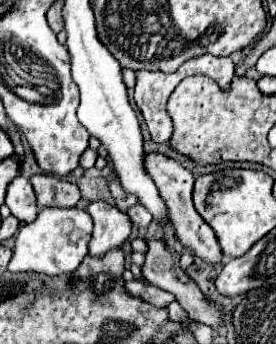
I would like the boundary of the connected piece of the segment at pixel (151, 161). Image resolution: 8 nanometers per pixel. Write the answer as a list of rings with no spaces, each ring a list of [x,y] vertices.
[[[146,154],[146,170],[148,170],[150,178],[154,180],[154,184],[158,186],[158,192],[170,210],[170,220],[174,222],[176,236],[182,242],[182,246],[192,250],[192,254],[204,262],[220,264],[222,248],[218,244],[218,238],[216,238],[214,230],[204,222],[204,218],[200,218],[200,214],[196,212],[196,208],[192,204],[192,186],[194,186],[192,172],[188,172],[176,160],[172,160],[164,154]]]

